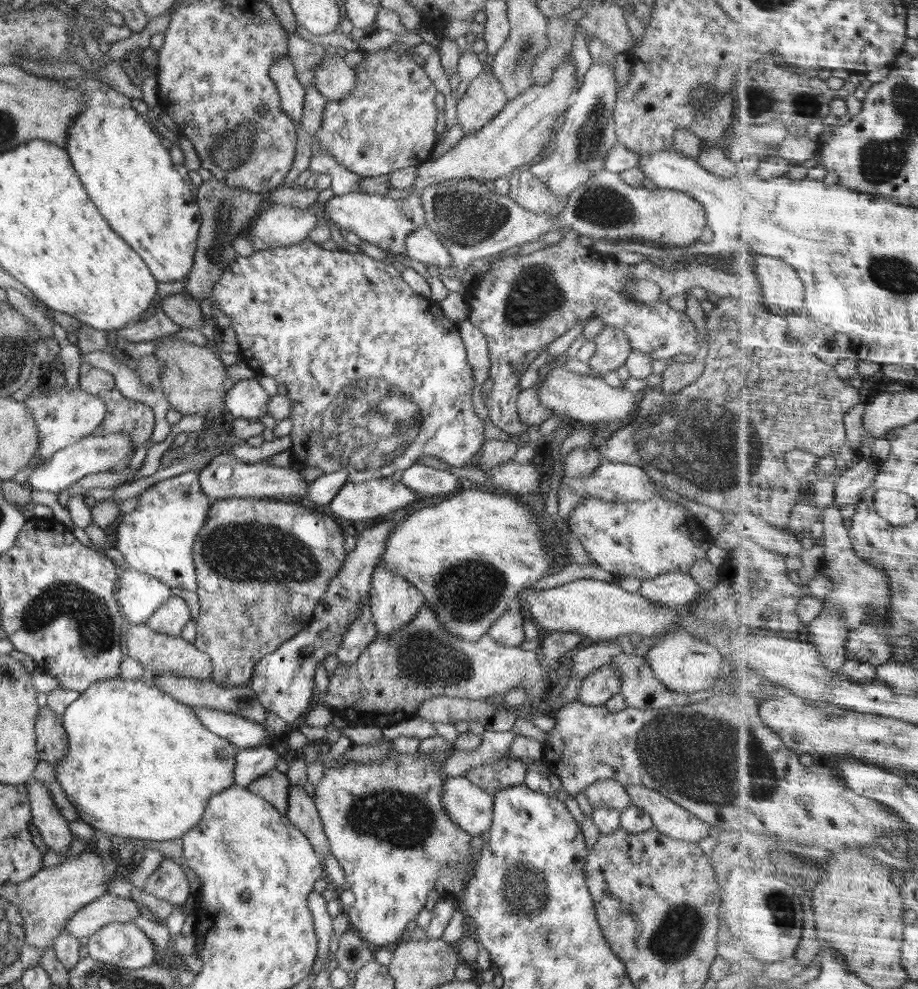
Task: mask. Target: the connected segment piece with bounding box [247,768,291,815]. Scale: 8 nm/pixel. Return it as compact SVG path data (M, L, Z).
M274 768L267 775L260 776L260 778L254 780L247 787L247 790L256 794L256 796L261 796L276 811L285 815L288 812L290 785L289 778Z

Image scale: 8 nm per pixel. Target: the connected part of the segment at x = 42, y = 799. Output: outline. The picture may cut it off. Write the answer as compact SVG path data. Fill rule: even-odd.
M32 782L26 785L26 788L32 812L32 824L38 828L42 841L48 849L54 850L63 858L73 842L73 835L66 824L67 820L60 813L46 785Z

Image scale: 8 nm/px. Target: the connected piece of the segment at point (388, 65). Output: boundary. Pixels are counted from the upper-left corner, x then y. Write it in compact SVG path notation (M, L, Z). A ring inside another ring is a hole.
M381 49L364 52L364 60L353 69L355 87L344 100L328 100L322 115L321 128L315 132L321 148L342 166L362 177L390 174L406 166L418 166L431 159L436 144L436 87L426 75L425 67L416 64L408 55Z

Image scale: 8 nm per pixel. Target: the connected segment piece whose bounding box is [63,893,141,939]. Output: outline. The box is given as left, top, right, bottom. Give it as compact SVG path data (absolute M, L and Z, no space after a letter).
M104 893L94 902L86 904L64 924L63 931L80 939L89 937L106 924L112 922L133 922L138 916L140 906L134 899L120 898Z

